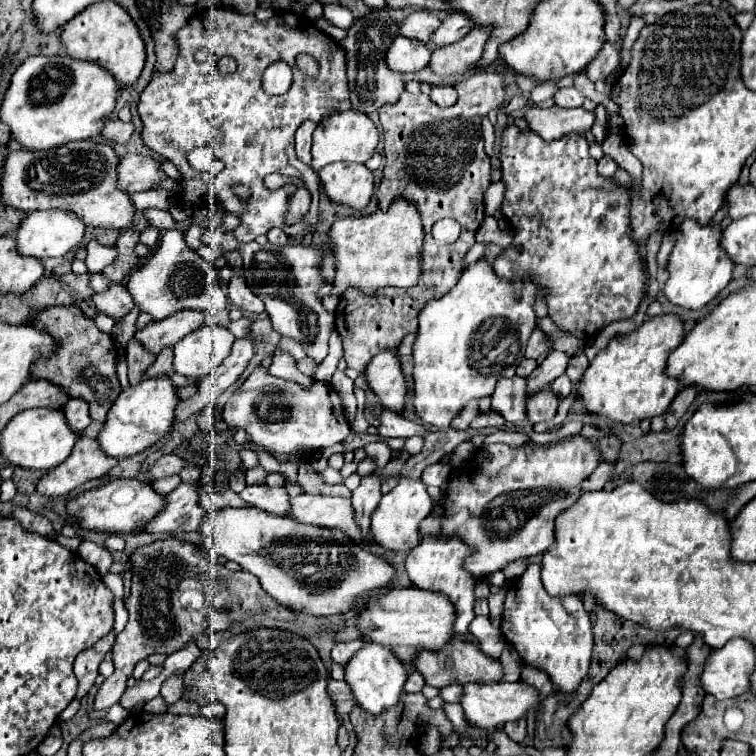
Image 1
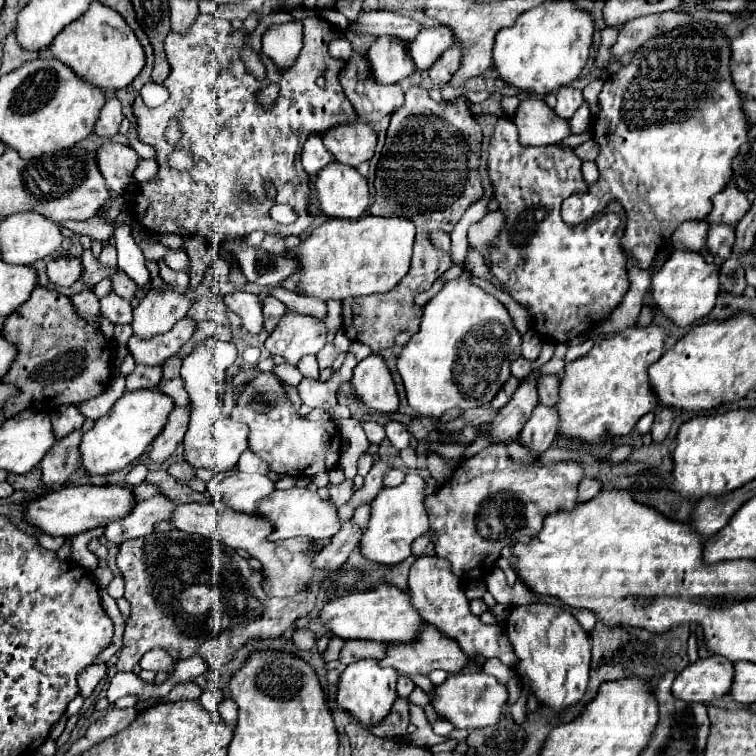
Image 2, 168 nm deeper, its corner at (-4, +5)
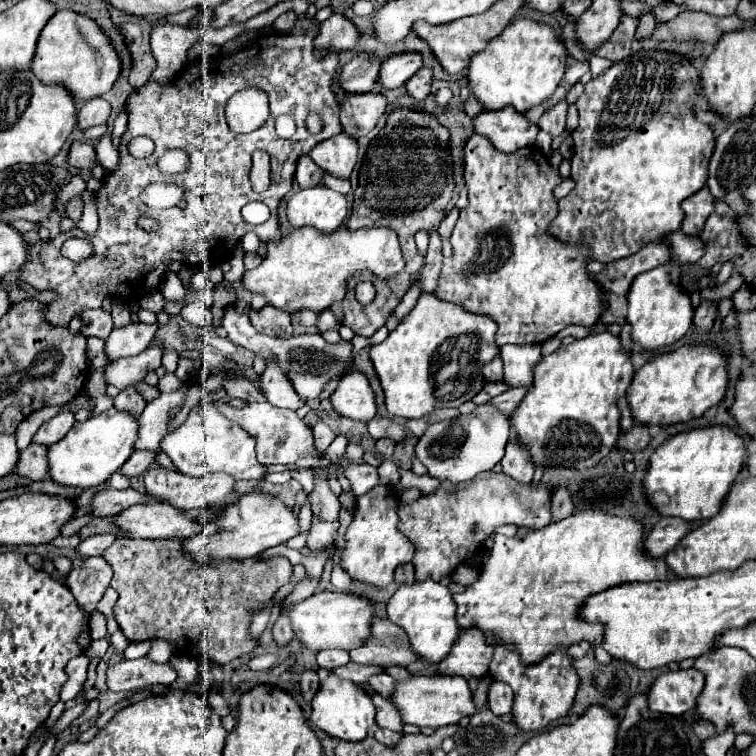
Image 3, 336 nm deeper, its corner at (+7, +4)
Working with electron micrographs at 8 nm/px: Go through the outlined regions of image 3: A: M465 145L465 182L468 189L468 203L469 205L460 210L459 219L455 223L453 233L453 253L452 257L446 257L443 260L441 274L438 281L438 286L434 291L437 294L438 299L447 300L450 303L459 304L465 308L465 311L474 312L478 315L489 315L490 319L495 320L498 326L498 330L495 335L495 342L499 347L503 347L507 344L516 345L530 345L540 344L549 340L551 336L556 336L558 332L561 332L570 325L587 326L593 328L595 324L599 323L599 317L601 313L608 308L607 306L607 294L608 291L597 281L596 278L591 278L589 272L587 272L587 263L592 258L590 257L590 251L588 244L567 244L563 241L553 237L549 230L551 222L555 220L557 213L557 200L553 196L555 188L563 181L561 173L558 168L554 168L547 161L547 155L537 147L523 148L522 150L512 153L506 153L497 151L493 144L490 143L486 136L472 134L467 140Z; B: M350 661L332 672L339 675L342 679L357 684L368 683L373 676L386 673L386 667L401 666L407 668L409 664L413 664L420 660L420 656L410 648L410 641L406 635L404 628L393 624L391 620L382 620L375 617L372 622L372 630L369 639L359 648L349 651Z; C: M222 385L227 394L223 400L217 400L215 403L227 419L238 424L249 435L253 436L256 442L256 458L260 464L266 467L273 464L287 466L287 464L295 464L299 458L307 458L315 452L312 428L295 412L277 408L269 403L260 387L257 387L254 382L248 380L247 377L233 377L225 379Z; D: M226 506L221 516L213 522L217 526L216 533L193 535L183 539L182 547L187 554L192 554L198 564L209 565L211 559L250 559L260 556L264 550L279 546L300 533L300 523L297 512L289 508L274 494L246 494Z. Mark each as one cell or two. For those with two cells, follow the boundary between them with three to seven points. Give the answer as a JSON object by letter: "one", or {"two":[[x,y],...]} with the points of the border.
{"A":"one","B":{"two":[[350,661],[379,665],[384,668]]},"C":"one","D":"one"}

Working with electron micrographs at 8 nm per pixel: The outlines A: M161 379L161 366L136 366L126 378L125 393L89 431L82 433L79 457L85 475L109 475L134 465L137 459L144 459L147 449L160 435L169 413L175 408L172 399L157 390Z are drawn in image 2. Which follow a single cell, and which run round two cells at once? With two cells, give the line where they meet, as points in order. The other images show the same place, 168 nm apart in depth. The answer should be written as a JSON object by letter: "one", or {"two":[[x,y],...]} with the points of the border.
{"A":{"two":[[156,390],[136,389],[125,392]]}}

